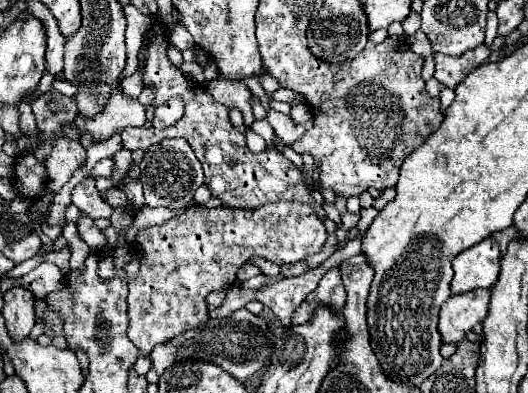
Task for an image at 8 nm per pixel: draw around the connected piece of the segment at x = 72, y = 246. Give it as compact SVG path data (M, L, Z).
M66 222L64 230L62 230L62 236L66 238L68 250L72 254L70 256L70 268L72 270L74 268L82 268L84 266L84 260L90 254L90 247L85 242L82 242L82 238L78 234L78 228L74 224L70 224L70 222Z

